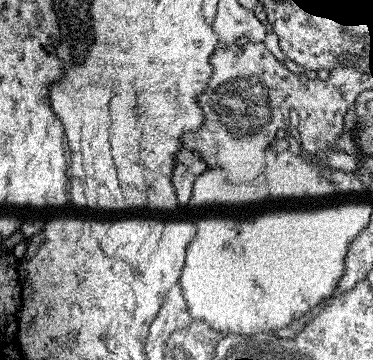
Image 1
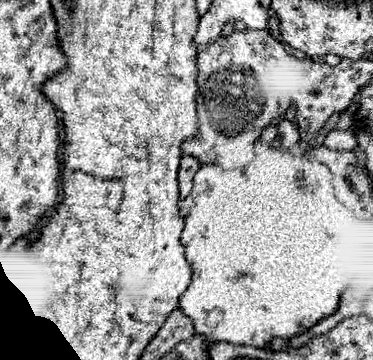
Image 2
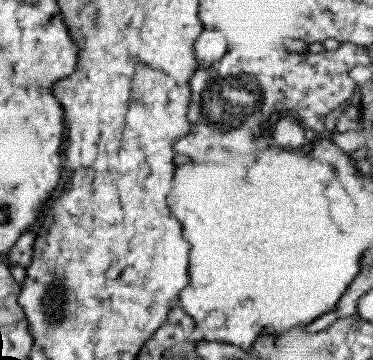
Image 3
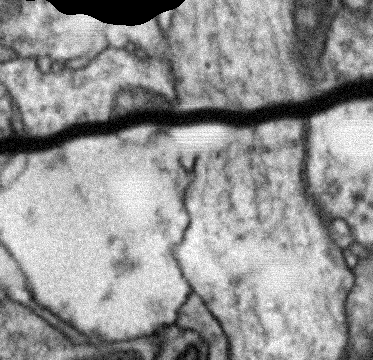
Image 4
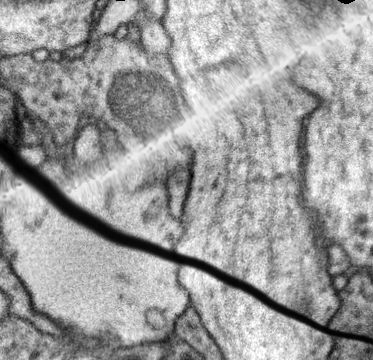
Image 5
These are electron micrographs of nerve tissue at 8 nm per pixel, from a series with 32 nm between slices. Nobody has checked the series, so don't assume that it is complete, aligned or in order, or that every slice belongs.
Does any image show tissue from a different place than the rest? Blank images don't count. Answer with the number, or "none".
none

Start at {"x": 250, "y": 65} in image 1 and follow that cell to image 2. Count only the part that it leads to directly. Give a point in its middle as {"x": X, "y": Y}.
{"x": 238, "y": 93}

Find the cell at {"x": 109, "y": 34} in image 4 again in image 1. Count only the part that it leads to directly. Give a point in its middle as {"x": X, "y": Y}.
{"x": 231, "y": 21}

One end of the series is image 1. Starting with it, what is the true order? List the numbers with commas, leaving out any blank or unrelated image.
1, 4, 2, 5, 3

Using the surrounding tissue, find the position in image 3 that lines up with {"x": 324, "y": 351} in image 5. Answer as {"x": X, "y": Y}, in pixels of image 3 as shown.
{"x": 37, "y": 359}

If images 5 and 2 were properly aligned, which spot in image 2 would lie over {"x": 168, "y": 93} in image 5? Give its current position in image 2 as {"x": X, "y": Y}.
{"x": 207, "y": 96}

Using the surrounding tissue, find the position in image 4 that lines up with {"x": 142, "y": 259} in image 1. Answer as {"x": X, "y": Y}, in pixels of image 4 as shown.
{"x": 233, "y": 271}

